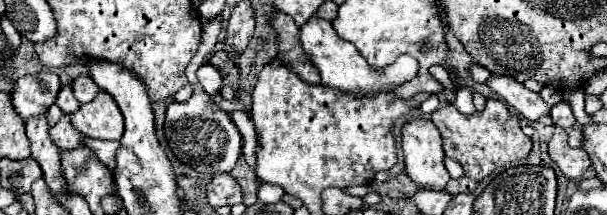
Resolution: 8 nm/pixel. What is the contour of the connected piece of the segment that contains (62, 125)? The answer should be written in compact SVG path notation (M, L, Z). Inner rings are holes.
M68 113L62 115L60 121L54 127L50 127L50 139L58 145L58 149L74 149L74 147L78 147L82 143L82 135L70 123Z

